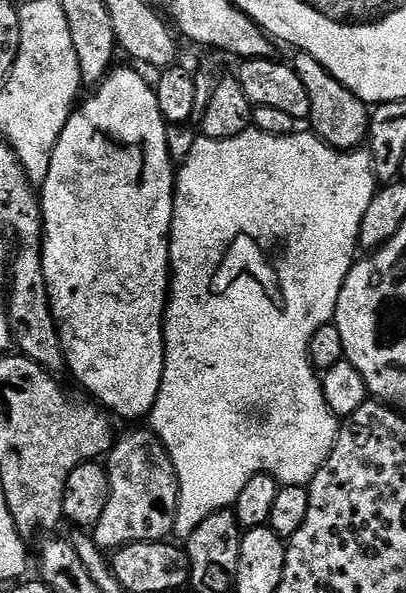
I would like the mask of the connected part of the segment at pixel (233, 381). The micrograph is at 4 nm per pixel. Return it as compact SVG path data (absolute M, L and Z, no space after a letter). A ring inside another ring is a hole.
M296 130L289 136L251 136L252 134L243 132L237 134L237 138L224 140L200 135L199 140L192 142L183 165L180 163L177 168L171 227L171 293L167 296L167 313L163 319L165 370L157 402L149 417L150 427L169 450L169 458L173 458L173 466L177 470L179 505L175 519L176 537L191 536L193 530L197 530L197 526L201 526L201 522L209 518L209 514L230 509L237 502L237 494L241 494L241 489L254 476L272 476L283 486L310 484L317 470L325 466L339 437L341 420L331 413L325 402L323 385L309 358L309 338L313 338L317 326L325 326L335 319L335 307L341 294L341 286L345 286L345 278L357 259L361 218L365 218L365 210L369 210L369 202L373 202L377 181L370 151L344 150L328 144L322 136L304 136L301 132Z

